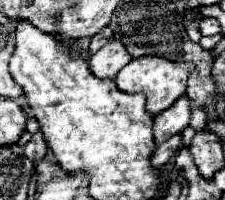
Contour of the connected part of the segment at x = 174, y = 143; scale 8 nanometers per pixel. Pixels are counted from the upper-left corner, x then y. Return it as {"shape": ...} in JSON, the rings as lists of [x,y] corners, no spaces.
{"shape":[[[177,134],[177,136],[169,138],[167,142],[163,142],[161,146],[157,146],[157,150],[155,150],[153,156],[151,156],[151,166],[153,166],[155,170],[161,170],[179,148],[181,148],[181,134]]]}

